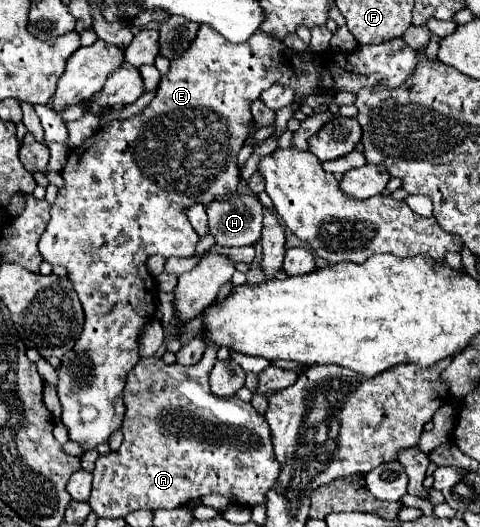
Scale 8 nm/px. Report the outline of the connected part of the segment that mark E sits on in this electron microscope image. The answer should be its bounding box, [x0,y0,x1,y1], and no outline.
[38,26,416,450]

